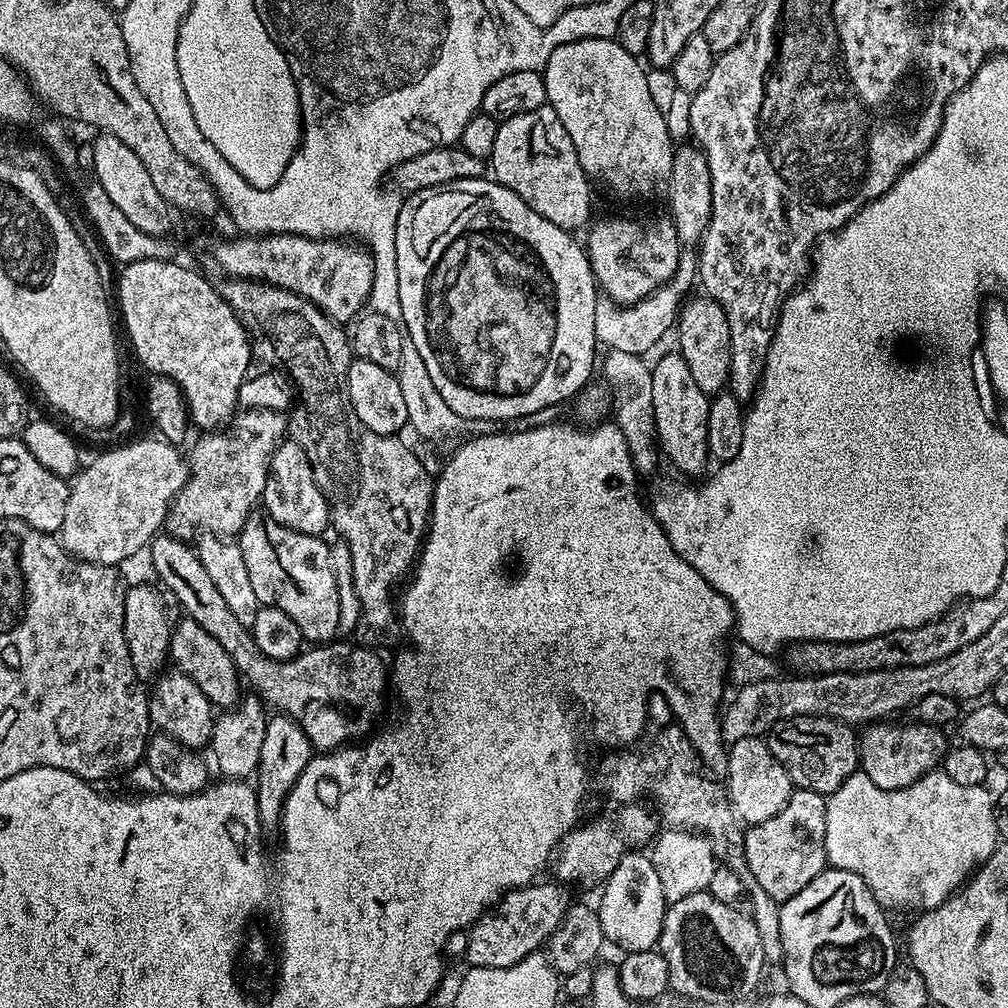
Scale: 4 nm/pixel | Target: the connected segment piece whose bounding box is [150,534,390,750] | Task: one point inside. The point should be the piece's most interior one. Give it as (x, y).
(334, 691)

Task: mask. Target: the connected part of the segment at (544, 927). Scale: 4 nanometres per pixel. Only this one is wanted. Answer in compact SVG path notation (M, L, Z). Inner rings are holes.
M533 882L522 888L513 888L492 905L490 911L471 925L472 941L468 944L468 964L481 968L501 968L521 962L527 955L541 951L558 930L562 918L574 903L569 889L559 882Z

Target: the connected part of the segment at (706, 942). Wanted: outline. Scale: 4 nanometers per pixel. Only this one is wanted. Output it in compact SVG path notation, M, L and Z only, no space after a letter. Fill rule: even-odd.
M707 891L669 903L658 950L666 958L666 970L670 970L671 991L704 1004L731 1006L735 1000L751 997L766 969L758 926L751 915L730 910Z

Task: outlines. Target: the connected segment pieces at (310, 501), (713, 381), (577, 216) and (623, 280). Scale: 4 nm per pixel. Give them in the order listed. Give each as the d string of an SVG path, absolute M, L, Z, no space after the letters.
M291 438L285 439L272 452L268 463L268 486L264 490L262 508L270 518L274 518L274 522L307 536L323 537L324 531L329 531L328 499L322 494L318 482L314 482L314 470L302 446L298 446Z
M706 294L693 295L685 299L679 307L679 317L675 323L675 331L680 331L678 351L686 358L686 366L690 366L690 374L694 377L702 394L709 398L719 396L728 388L730 378L730 322L726 322L726 314L716 300Z
M545 106L530 110L500 124L490 157L490 172L496 183L514 190L526 206L542 214L542 218L554 226L583 229L593 219L593 185L582 170L582 162L578 162L574 142L570 142L562 118L558 118L552 108Z
M628 216L598 220L587 229L586 251L599 291L614 304L631 305L646 299L678 270L682 245L671 219L648 220L645 224Z

